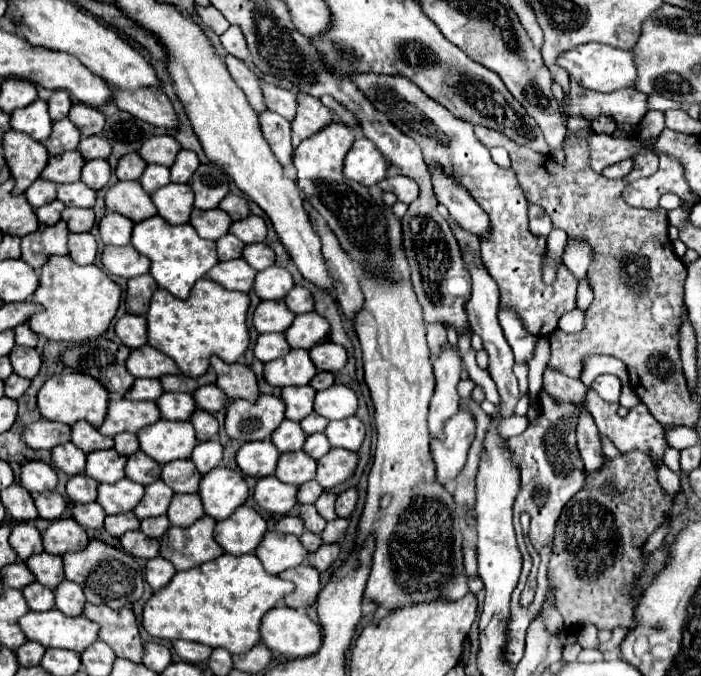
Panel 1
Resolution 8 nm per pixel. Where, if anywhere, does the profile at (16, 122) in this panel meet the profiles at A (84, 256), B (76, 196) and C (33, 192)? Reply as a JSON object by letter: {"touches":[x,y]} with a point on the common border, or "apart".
{"A":"apart","B":"apart","C":"apart"}

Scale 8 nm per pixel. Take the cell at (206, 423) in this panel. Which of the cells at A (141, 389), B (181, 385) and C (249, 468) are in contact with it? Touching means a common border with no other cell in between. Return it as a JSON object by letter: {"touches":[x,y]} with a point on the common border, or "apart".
{"A":"apart","B":"apart","C":"apart"}

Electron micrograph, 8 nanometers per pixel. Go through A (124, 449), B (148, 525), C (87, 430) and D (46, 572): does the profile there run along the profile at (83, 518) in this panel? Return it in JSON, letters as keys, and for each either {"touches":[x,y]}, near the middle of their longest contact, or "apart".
{"A":"apart","B":"apart","C":"apart","D":"apart"}

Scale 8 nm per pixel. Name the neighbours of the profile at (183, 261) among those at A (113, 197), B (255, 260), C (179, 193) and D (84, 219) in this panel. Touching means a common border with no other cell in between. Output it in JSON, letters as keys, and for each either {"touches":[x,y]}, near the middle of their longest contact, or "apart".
{"A":{"touches":[145,217]},"B":"apart","C":{"touches":[169,223]},"D":"apart"}

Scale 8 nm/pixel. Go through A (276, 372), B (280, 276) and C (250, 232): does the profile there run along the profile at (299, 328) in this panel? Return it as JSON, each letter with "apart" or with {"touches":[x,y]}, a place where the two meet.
{"A":{"touches":[300,348]},"B":"apart","C":"apart"}

